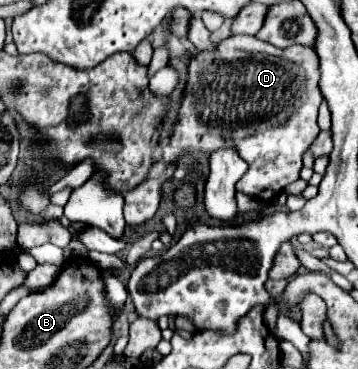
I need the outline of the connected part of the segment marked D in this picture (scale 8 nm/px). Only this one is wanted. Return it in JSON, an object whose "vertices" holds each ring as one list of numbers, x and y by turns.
{"vertices":[[230,36,218,44,216,52,200,52,188,64,188,84,184,90,184,102,178,116,178,126,168,146,160,148,164,162,188,156,188,152,210,154,224,146,236,146,240,156,248,162,248,170,236,184,236,190,248,196,256,196,264,202,274,200,288,184,300,178,302,154,318,136,318,106,322,92,318,88,318,64,308,66,306,62,318,62,312,48,294,44,286,50,276,48,256,36]]}

